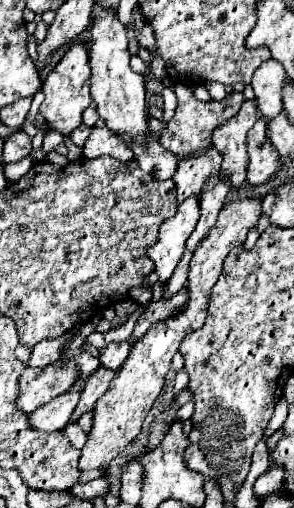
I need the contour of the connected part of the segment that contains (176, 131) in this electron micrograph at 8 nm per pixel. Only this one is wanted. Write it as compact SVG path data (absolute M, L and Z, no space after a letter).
M176 84L174 86L176 98L178 98L178 108L174 118L166 124L160 144L172 152L174 156L180 158L190 158L190 156L198 156L204 154L210 146L212 146L212 132L222 126L226 120L230 120L240 110L245 101L244 95L241 92L230 92L230 96L226 96L224 100L210 100L210 102L200 102L192 96L192 90L184 84Z

